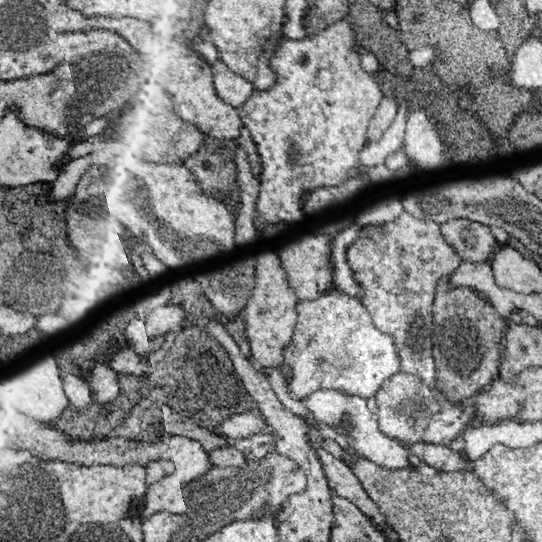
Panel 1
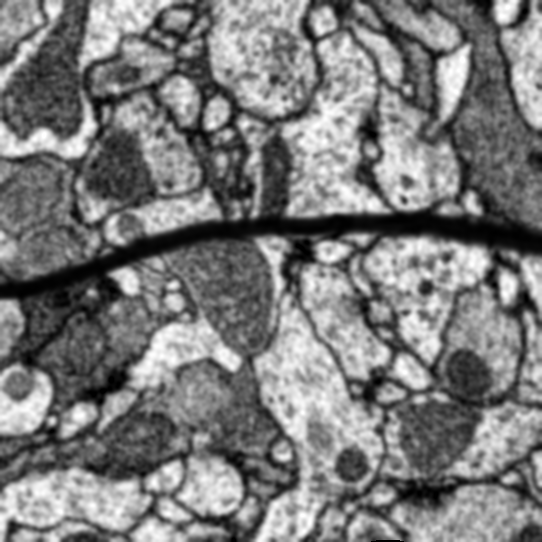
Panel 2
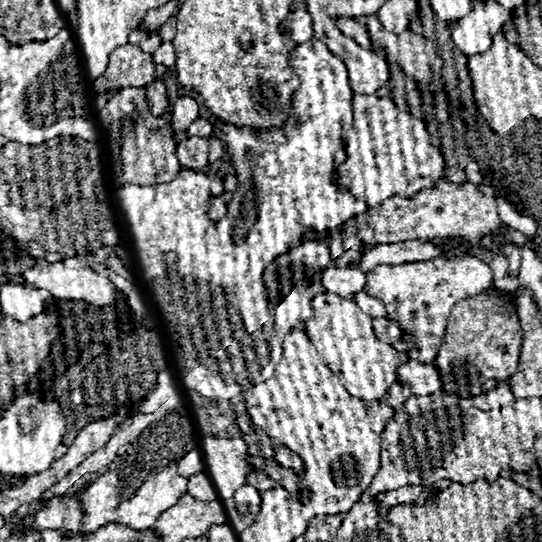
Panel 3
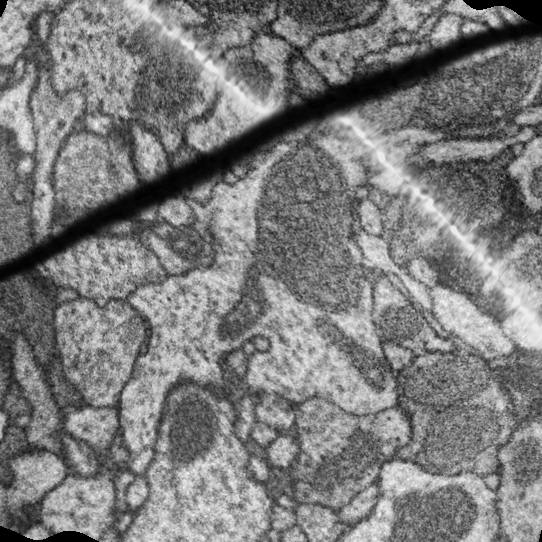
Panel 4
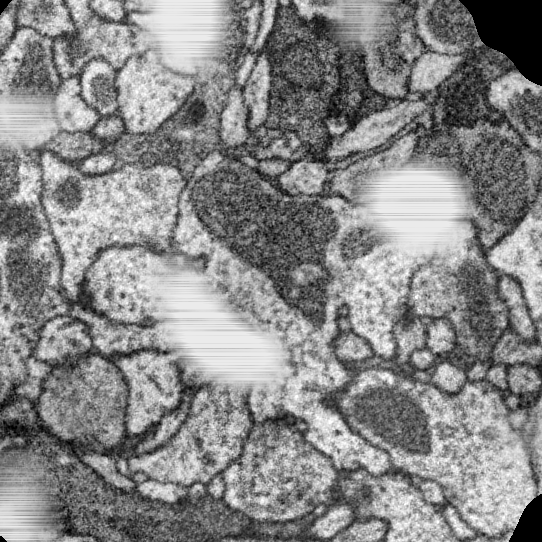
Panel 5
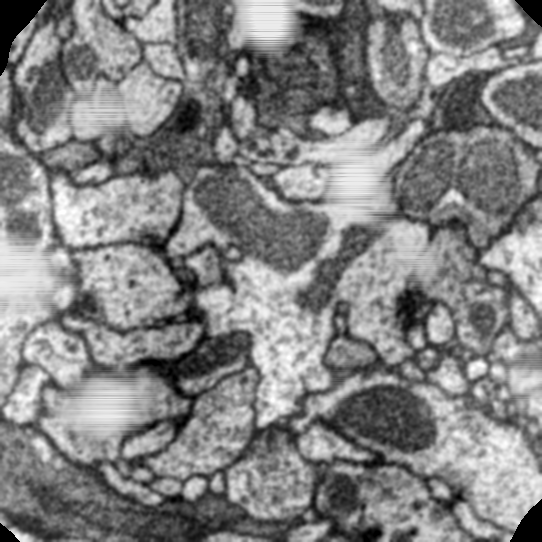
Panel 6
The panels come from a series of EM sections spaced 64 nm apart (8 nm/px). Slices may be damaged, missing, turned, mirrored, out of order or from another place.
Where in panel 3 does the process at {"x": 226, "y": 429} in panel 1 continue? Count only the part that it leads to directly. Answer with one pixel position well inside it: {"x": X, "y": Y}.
{"x": 286, "y": 458}

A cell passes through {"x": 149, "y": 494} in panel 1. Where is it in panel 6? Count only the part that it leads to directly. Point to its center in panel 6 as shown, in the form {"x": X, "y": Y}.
{"x": 147, "y": 100}

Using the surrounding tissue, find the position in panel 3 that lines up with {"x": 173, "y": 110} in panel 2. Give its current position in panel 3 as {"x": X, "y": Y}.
{"x": 148, "y": 109}

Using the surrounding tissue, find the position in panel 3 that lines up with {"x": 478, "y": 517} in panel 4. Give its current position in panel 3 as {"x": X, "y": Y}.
{"x": 14, "y": 104}

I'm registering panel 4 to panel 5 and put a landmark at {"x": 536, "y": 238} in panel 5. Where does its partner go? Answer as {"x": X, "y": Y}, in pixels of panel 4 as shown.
{"x": 414, "y": 498}

